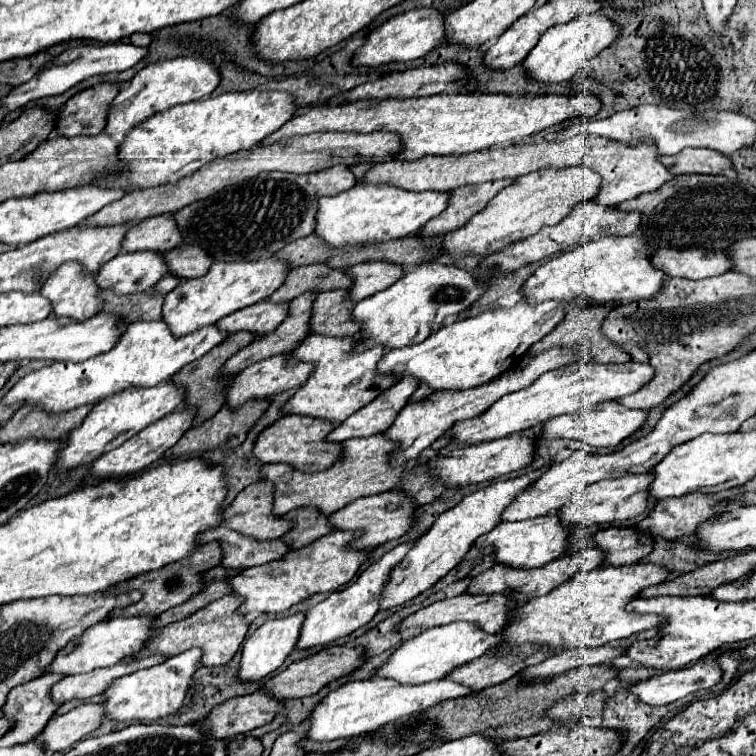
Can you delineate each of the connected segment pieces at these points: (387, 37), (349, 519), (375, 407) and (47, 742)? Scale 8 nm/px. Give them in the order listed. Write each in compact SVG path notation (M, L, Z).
M413 9L405 11L401 15L395 15L387 19L383 25L375 27L365 43L353 53L351 65L353 67L379 67L385 63L393 61L413 61L423 57L427 51L437 47L445 37L445 27L443 27L443 13L435 9Z
M387 491L387 493L355 499L353 503L345 505L343 509L339 509L337 513L333 513L329 517L331 517L331 525L335 525L335 531L353 531L353 533L359 531L361 533L359 537L349 541L349 545L347 545L349 549L373 549L389 539L401 537L411 527L415 507L417 505L411 503L411 499L407 495L397 493L397 491Z
M411 377L401 379L391 389L385 389L375 401L371 401L367 407L361 407L351 417L341 421L329 435L327 441L341 443L351 437L371 437L381 431L385 431L397 413L405 407L411 393L417 389L417 381Z
M85 703L71 709L65 715L53 715L45 725L45 729L31 741L35 741L37 745L43 745L45 753L67 751L77 741L93 733L101 725L101 719L103 719L101 705Z

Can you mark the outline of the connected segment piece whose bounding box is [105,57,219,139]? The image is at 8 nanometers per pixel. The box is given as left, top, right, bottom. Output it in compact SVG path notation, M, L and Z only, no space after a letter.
M177 57L177 59L147 65L129 83L125 83L121 87L121 91L117 93L117 97L113 99L111 109L109 109L109 119L105 125L105 133L119 139L131 127L135 127L143 119L151 117L153 113L169 109L173 105L197 101L197 99L209 95L217 85L219 85L217 69L201 57Z

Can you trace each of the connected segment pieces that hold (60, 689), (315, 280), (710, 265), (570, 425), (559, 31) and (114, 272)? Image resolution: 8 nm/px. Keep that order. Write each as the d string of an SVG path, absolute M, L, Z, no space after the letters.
M155 655L155 657L147 657L143 661L123 661L113 667L101 667L101 669L93 669L93 671L81 673L81 675L67 675L51 687L51 701L55 701L55 705L63 705L73 699L85 701L93 695L99 695L117 677L129 675L137 669L147 669L161 661L165 661L165 659L161 655Z
M323 263L307 265L307 267L295 267L287 273L283 285L267 299L271 303L283 303L299 297L305 291L311 293L321 293L321 291L331 291L331 289L349 289L351 281L345 271L339 269L329 269Z
M659 249L651 255L651 261L667 277L685 279L715 277L731 269L731 261L725 253L703 249Z
M607 401L607 405L599 405L599 409L591 409L591 413L573 413L573 415L559 415L547 419L543 423L541 435L543 437L563 437L563 439L579 439L591 447L617 447L625 437L635 433L645 423L647 413L639 409L627 409L615 401Z
M603 13L579 15L565 25L555 25L539 39L539 43L533 47L533 51L523 61L525 77L541 85L565 83L573 79L573 75L585 65L587 59L595 57L601 49L611 45L617 39L617 35L619 35L617 27Z
M119 253L99 269L95 281L115 295L131 295L149 291L165 273L167 265L159 253Z

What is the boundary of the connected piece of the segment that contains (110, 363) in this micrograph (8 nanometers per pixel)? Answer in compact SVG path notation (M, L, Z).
M135 321L129 323L119 337L119 343L113 345L111 351L91 357L83 363L53 363L49 367L25 375L3 397L3 405L35 405L41 407L47 415L57 415L77 409L81 405L95 405L131 387L155 387L171 379L171 375L177 373L183 365L203 357L207 351L219 345L227 337L227 333L219 333L215 325L207 325L199 331L175 339L163 321Z

